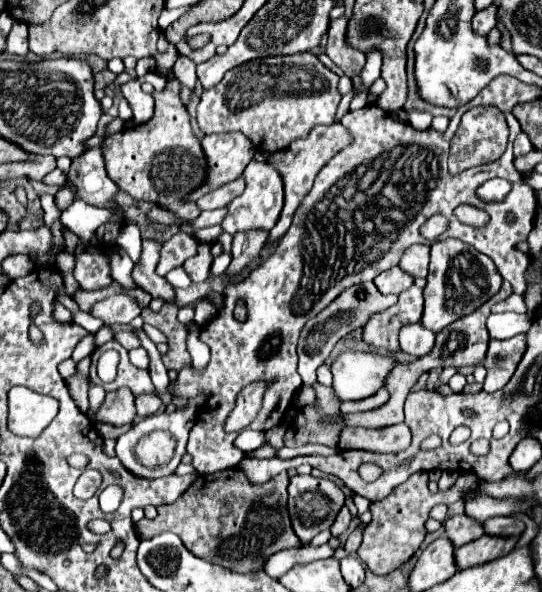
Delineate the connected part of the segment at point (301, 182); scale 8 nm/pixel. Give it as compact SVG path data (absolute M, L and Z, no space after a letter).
M332 123L332 125L316 125L312 127L312 131L304 137L304 139L296 139L290 143L290 147L286 151L278 151L270 155L270 163L274 163L284 179L284 189L286 189L286 199L284 199L284 209L282 215L276 223L276 227L270 231L270 241L278 241L290 227L292 223L292 215L296 211L296 207L300 205L300 201L308 195L308 191L312 189L314 177L318 175L318 171L324 167L324 163L328 163L328 159L332 159L332 155L336 155L338 151L342 151L344 147L348 147L352 143L352 135L350 131L344 129L342 123Z

